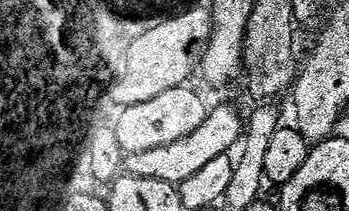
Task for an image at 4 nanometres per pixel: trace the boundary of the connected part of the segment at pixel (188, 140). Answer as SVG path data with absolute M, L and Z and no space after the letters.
M220 105L211 110L208 119L198 131L182 139L170 143L166 147L152 147L150 151L138 151L127 154L127 176L142 179L162 179L164 183L180 187L184 181L193 179L206 164L213 162L218 156L229 156L236 144L241 144L246 133L246 121L232 105Z

